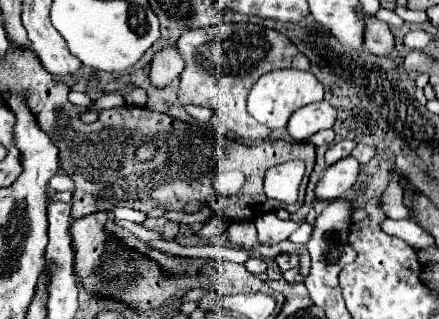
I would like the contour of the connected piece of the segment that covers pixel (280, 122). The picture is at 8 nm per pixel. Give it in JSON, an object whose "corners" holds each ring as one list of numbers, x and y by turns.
{"corners":[[271,70,263,74,251,88,247,98,247,112,261,124,265,124,269,130,285,128,291,114,305,106,323,100,323,88,321,82,305,70]]}

